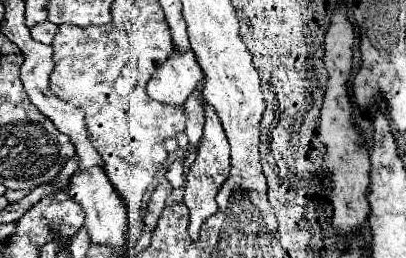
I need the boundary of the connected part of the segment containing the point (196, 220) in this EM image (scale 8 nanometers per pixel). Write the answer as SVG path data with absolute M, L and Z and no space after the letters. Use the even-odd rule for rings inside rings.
M211 105L205 107L205 115L207 115L207 121L205 121L205 129L203 129L203 137L201 137L201 145L199 145L199 153L197 153L197 159L193 161L189 173L187 173L187 185L185 185L185 197L183 197L183 203L187 205L189 209L189 235L193 241L199 239L199 229L201 225L217 213L217 203L215 203L215 197L217 197L217 191L219 187L225 183L227 175L229 175L229 169L231 169L231 155L229 155L229 141L225 137L225 131L221 127L221 121L215 113L215 109Z

